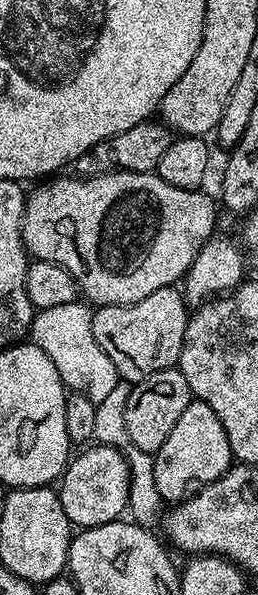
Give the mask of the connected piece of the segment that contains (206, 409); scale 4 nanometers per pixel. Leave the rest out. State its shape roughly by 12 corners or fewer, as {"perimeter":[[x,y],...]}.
{"perimeter":[[194,399],[153,456],[167,503],[233,465],[213,407]]}

